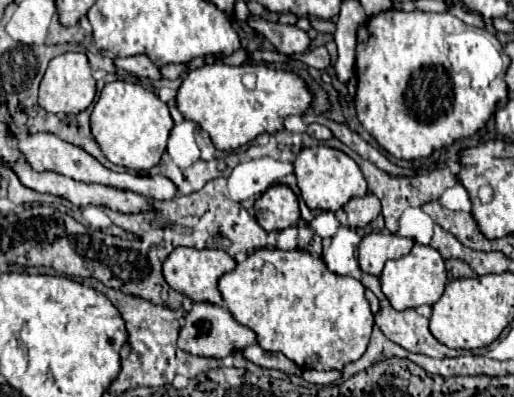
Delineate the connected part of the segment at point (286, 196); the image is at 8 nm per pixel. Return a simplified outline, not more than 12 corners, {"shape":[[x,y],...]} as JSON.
{"shape":[[286,184],[270,186],[254,204],[268,230],[296,226],[298,198]]}

